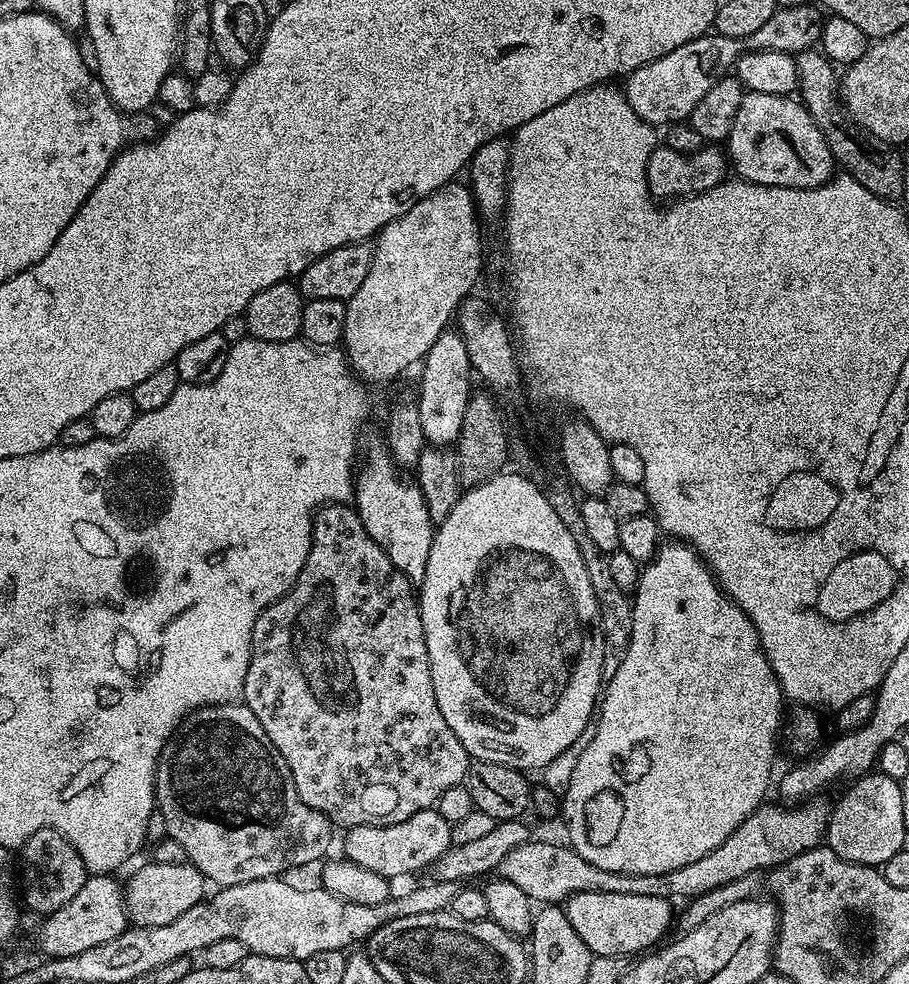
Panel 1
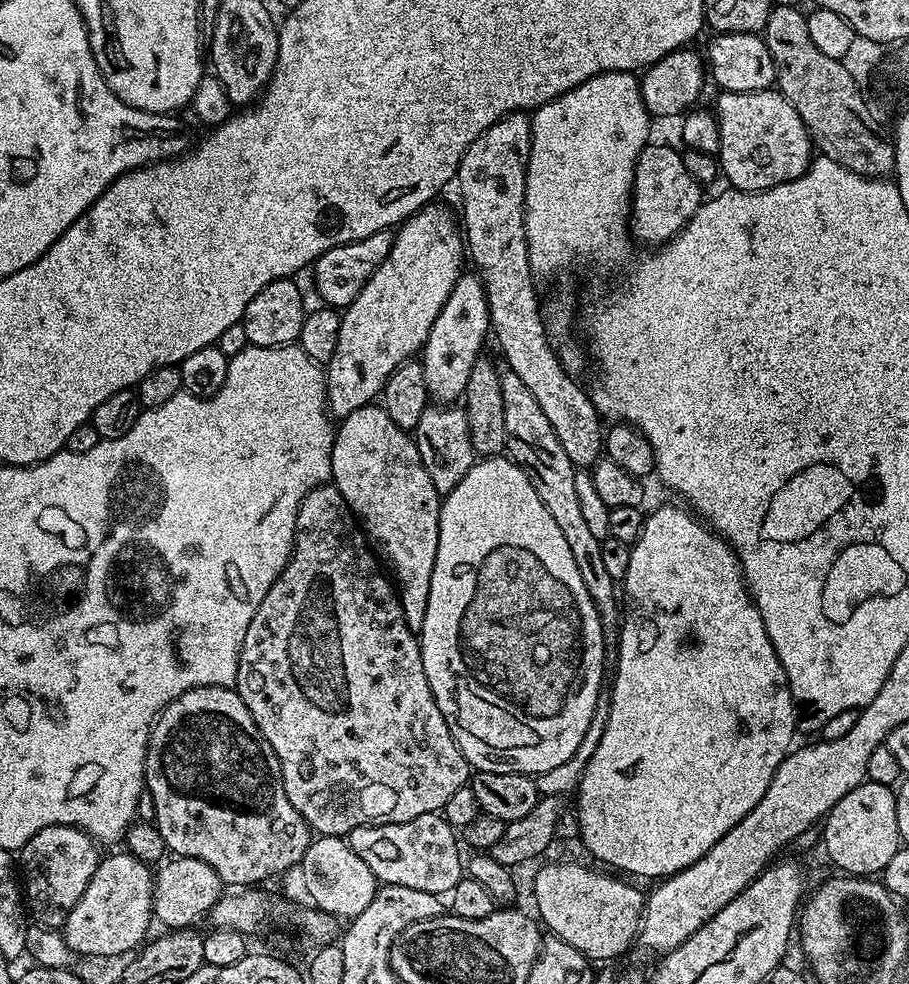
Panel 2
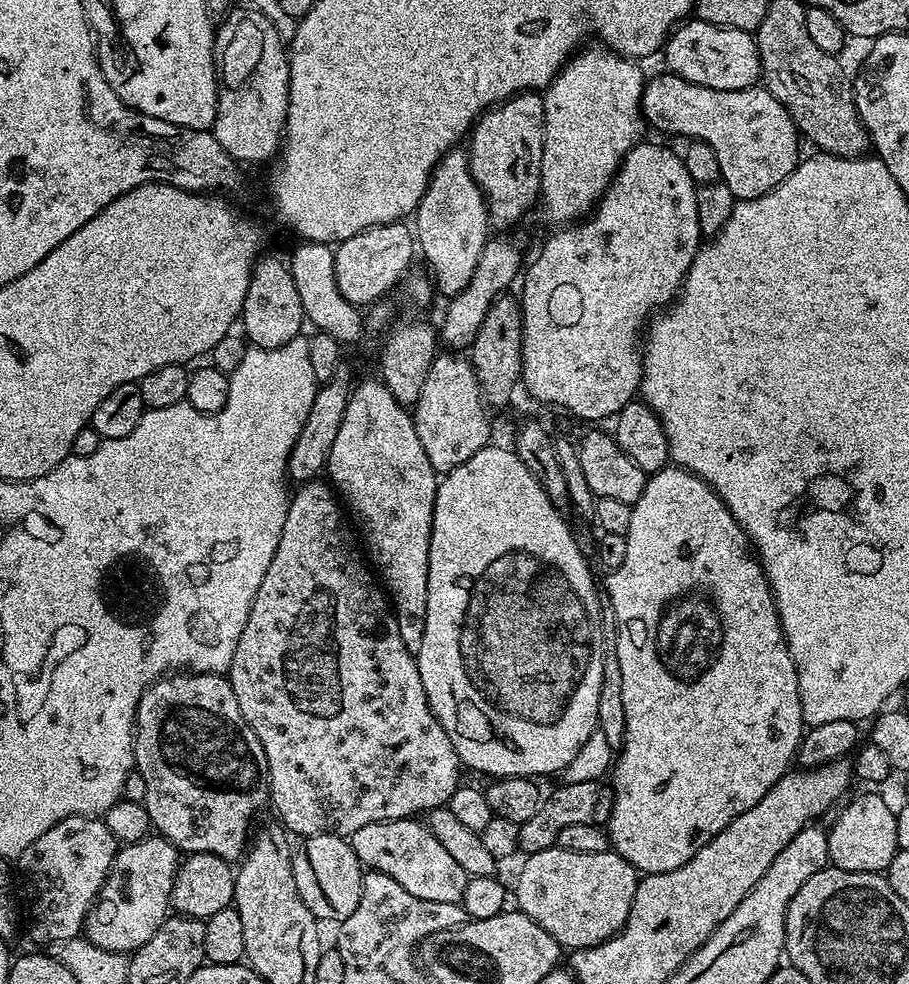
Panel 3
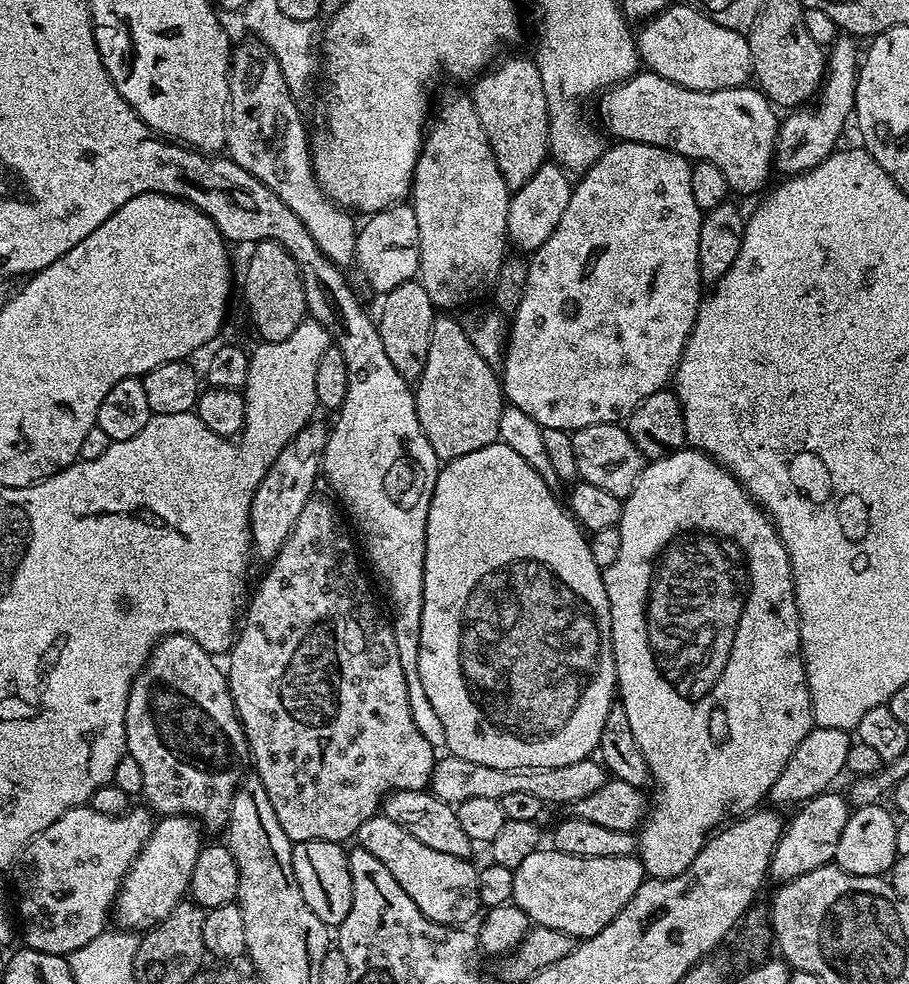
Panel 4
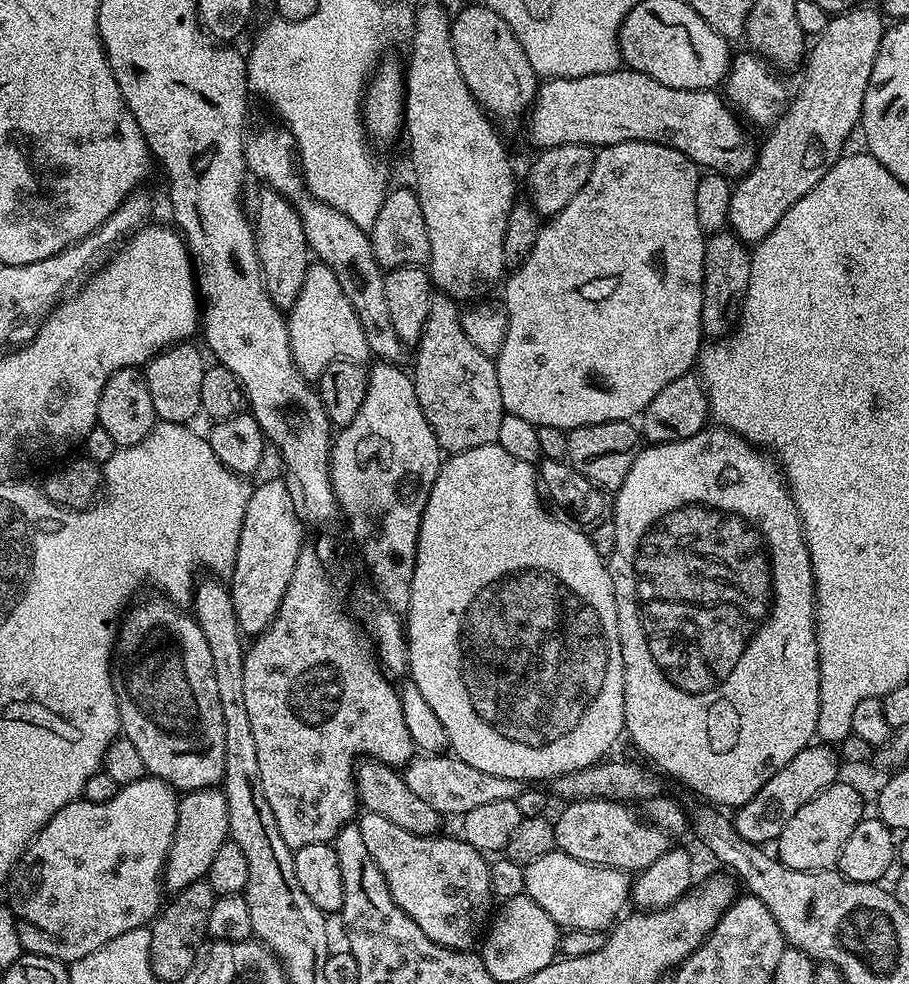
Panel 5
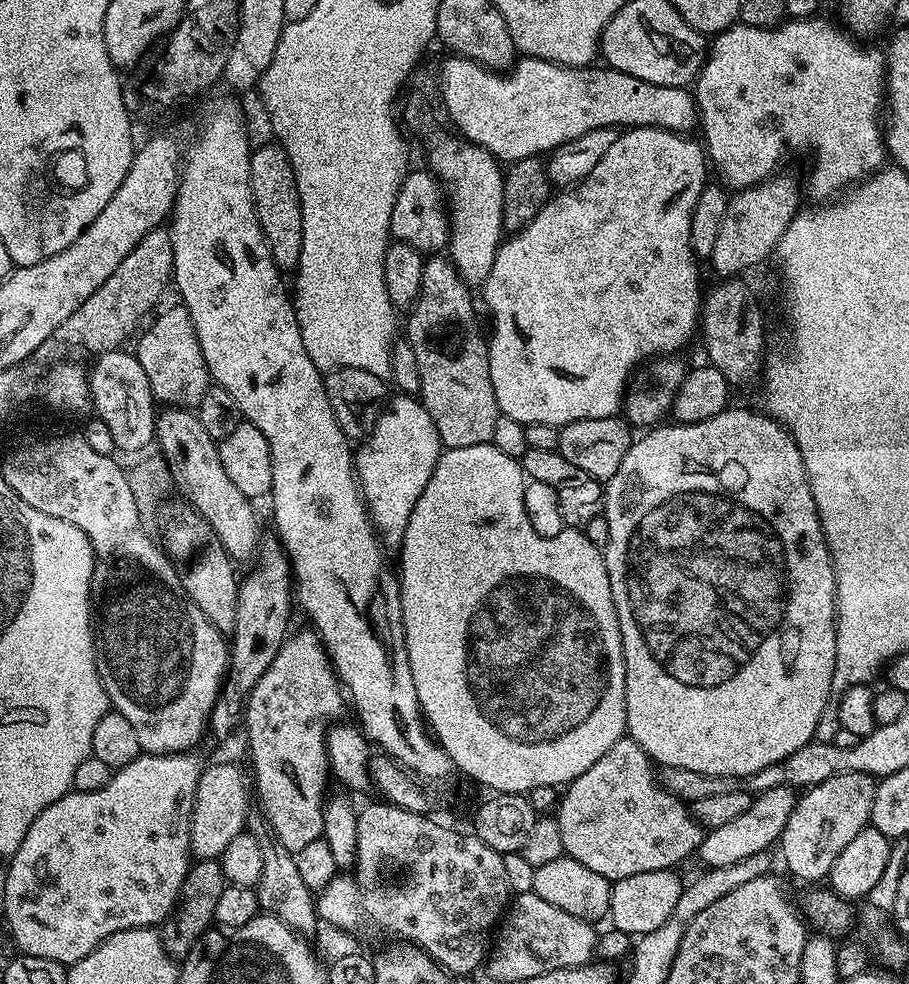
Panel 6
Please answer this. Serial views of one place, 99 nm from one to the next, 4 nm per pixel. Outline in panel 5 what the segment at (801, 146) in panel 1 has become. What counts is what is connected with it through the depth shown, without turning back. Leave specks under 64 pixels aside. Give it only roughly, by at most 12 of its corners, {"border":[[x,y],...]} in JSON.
{"border":[[627,66],[545,79],[540,150],[669,144],[739,178],[757,145],[712,90]]}

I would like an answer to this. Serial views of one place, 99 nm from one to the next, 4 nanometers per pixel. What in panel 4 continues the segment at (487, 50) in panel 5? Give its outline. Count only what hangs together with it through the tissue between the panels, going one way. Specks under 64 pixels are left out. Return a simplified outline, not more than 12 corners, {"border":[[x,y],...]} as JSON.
{"border":[[507,56],[470,95],[509,189],[549,159],[535,59]]}

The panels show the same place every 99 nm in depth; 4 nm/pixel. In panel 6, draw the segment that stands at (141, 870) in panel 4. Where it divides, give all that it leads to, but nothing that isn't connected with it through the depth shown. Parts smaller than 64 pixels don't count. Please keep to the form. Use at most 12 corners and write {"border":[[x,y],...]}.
{"border":[[234,765],[201,771],[190,822],[196,860],[245,831],[249,785]]}

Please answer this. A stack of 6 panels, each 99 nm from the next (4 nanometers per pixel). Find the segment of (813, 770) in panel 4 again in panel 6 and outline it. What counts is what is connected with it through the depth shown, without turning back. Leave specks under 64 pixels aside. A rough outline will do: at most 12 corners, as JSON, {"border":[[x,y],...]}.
{"border":[[759,793],[744,814],[707,829],[708,868],[734,866],[779,841],[797,793]]}

